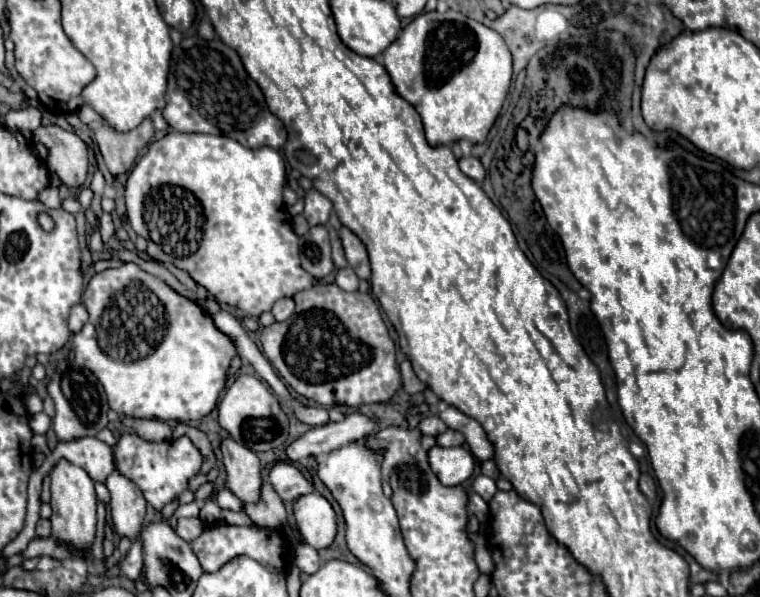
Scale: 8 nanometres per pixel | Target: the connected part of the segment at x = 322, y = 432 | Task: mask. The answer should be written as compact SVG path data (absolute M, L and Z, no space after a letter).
M350 413L340 423L326 423L322 427L314 427L302 437L298 437L292 445L288 445L286 455L290 461L306 459L308 455L330 453L350 441L358 441L372 431L378 429L378 419L368 417L364 413Z

